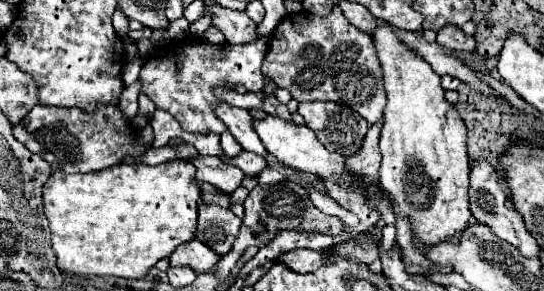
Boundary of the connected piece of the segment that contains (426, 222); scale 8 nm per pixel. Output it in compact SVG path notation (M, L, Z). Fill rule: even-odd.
M389 25L377 27L377 35L373 35L375 49L381 61L383 69L383 81L385 81L385 123L381 129L381 171L379 171L379 183L389 201L393 203L395 213L395 227L397 227L397 247L401 249L401 261L405 265L405 271L409 275L429 275L429 273L451 273L451 265L437 265L425 257L425 249L451 241L457 243L463 229L469 225L471 211L469 211L469 157L467 157L467 129L457 113L457 109L443 97L441 77L433 69L427 67L421 57L411 55L413 51L405 51L401 43L397 43L397 37L393 35L393 29ZM409 239L417 241L417 249L409 245Z

